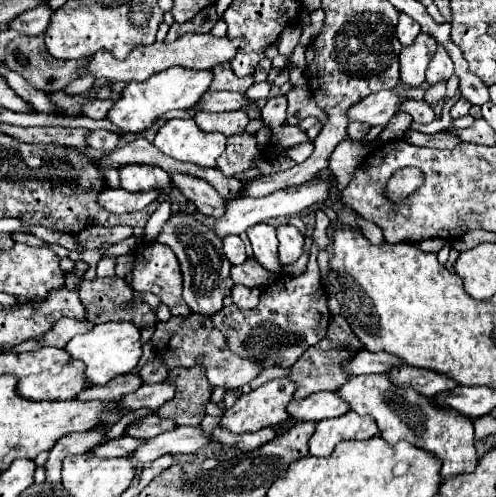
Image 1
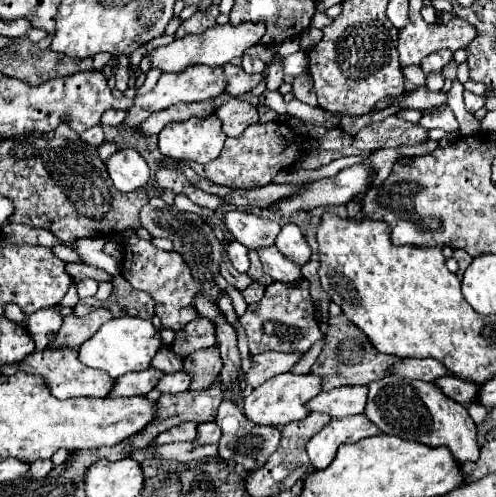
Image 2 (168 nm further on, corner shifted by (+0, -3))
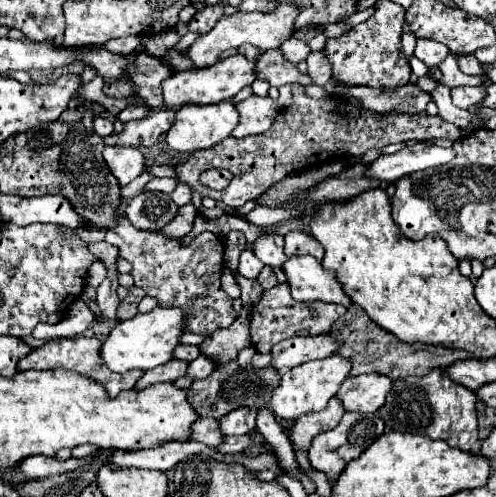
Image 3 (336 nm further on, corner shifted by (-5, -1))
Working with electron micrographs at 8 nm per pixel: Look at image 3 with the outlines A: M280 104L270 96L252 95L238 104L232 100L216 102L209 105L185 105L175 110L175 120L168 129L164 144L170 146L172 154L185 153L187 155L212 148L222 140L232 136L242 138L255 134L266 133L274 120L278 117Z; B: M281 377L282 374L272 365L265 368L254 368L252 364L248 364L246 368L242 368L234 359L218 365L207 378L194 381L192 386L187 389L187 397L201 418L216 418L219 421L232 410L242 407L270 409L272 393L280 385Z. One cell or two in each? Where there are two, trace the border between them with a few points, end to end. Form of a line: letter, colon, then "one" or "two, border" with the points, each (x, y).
A: two, border (235, 104), (239, 118), (229, 132), (230, 134)
B: one

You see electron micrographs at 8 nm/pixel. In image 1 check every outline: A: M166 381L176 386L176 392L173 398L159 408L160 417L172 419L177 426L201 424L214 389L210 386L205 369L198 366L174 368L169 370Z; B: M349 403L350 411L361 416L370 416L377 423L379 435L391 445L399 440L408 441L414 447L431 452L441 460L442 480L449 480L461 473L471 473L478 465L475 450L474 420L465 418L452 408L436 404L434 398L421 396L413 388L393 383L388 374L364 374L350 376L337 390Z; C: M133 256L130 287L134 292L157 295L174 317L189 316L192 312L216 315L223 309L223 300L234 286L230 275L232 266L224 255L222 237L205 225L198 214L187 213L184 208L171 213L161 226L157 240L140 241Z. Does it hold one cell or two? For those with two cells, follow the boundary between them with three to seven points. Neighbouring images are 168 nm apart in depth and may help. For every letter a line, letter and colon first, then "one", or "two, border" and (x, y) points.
A: one
B: one
C: two, border (156, 240), (166, 244), (176, 256), (181, 273), (181, 298), (190, 308), (191, 312)

